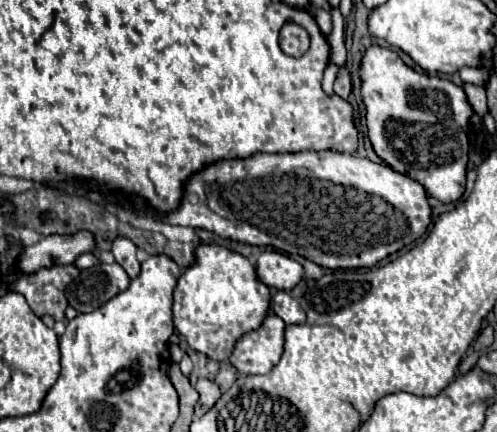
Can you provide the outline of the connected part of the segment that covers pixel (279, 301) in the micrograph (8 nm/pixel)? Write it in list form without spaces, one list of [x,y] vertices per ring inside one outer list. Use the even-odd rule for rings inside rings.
[[[276,292],[272,296],[272,310],[276,316],[280,316],[286,324],[304,324],[306,322],[306,314],[300,308],[300,304],[288,294],[288,292]]]

